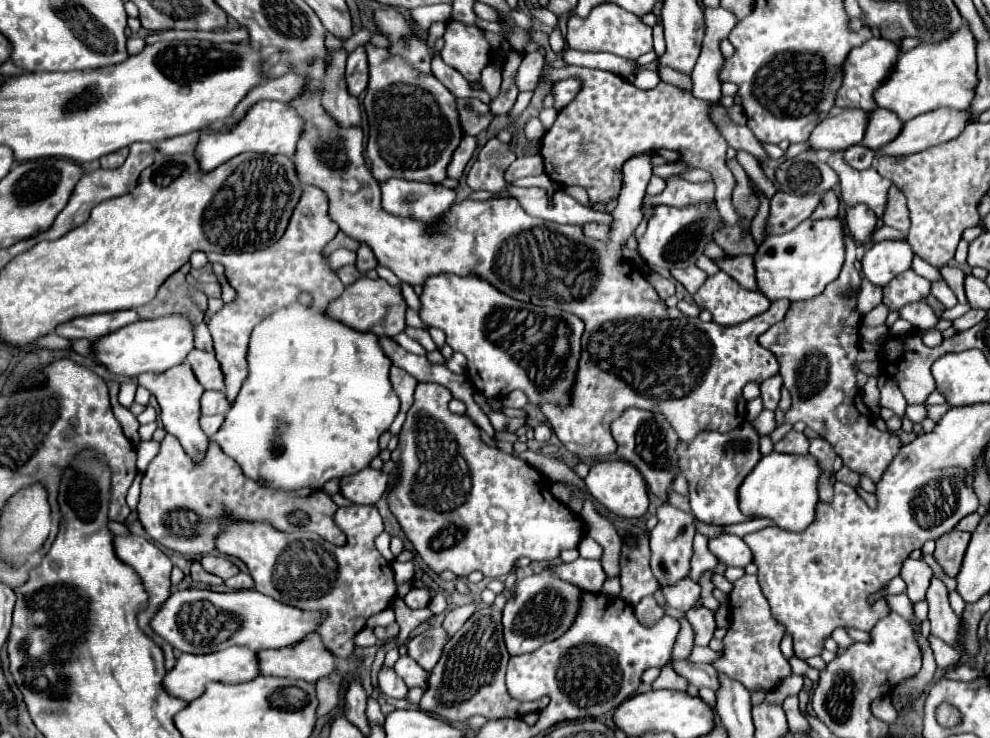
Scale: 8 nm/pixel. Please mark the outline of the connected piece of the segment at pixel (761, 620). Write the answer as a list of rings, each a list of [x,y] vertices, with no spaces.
[[[742,576],[734,582],[734,590],[730,592],[732,600],[732,624],[728,634],[724,636],[726,652],[720,660],[714,662],[716,670],[726,672],[732,680],[742,682],[750,692],[756,688],[772,690],[778,686],[788,674],[792,674],[788,660],[780,652],[780,640],[784,636],[784,626],[772,618],[770,606],[758,586],[756,576]]]

